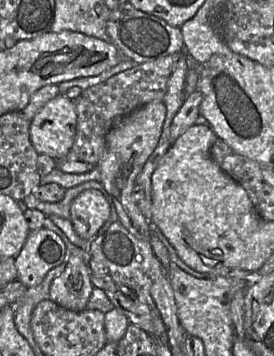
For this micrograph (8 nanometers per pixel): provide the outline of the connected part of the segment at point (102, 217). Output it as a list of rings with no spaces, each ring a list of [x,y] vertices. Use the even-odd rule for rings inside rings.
[[[87,189],[76,196],[70,206],[70,221],[75,232],[91,241],[111,217],[111,205],[97,189]]]

